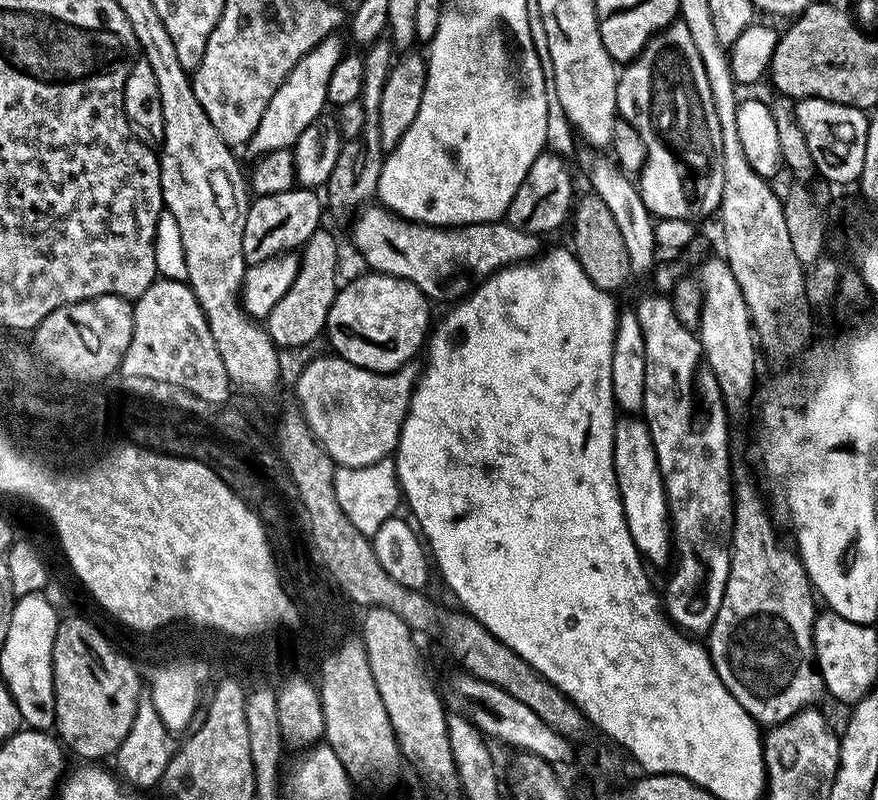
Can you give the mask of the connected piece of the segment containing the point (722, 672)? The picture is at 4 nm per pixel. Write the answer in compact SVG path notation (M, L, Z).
M737 479L734 496L730 574L726 578L722 606L718 606L714 626L706 636L706 647L718 678L722 678L726 690L734 694L738 706L749 712L757 725L775 726L796 712L815 705L820 692L822 696L825 691L824 681L816 667L816 651L812 649L812 624L818 615L818 600L799 555L776 537L776 528L763 502L756 497L755 486L748 480Z

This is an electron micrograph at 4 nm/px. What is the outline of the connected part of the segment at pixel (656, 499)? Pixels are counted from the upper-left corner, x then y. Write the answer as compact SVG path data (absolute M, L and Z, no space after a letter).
M632 414L617 419L612 457L618 478L618 490L626 522L630 526L630 538L634 538L634 546L649 565L664 564L667 560L669 563L674 552L674 541L668 514L668 496L664 492L664 479L658 466L654 442L643 419Z

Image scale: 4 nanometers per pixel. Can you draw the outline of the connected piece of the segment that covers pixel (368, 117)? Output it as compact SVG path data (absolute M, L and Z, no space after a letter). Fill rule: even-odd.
M381 38L363 53L363 58L364 89L360 92L358 104L364 113L364 125L359 137L343 141L333 173L326 183L328 200L336 208L355 209L357 206L367 205L371 201L368 199L377 195L376 187L386 155L379 134L379 102L382 100L384 82L394 63L394 49L387 39Z

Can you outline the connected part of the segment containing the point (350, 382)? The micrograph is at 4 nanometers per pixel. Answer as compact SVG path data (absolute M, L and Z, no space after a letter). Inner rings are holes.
M335 354L312 360L296 380L298 411L314 438L337 465L366 468L391 457L408 413L412 377L408 371L371 372Z

